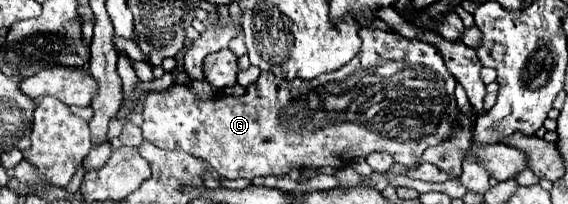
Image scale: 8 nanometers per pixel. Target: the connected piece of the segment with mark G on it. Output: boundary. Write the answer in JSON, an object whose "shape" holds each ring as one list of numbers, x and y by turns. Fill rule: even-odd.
{"shape":[[360,28,358,30,360,38,362,38,362,48,358,52,358,56,354,56,344,68,328,74,328,76,320,76,316,80,286,80,284,76,274,76,272,72,262,72,260,78,250,84,246,88,246,94,240,96,240,98,234,98,234,96,220,96,220,98,212,98,212,100,202,100,200,96,194,94,192,88,188,86,182,86,182,84,174,84,172,88,164,90,164,92,150,92,146,96,146,102,144,102,144,110,142,110,142,116,144,116,144,124,142,124,142,134,148,142,156,144,158,148,162,150,186,150,190,152,192,156,196,158,202,158,206,160,222,178,256,178,256,176,284,176,288,174,290,170,294,168,322,168,322,166,330,166,330,168,344,168,348,166,352,160,356,158,362,158,362,156,368,156,372,152,388,152,398,164,404,164,404,166,414,166,416,160,422,156,422,152,428,148,428,146,434,146,438,144,440,140,444,140,448,136,448,132,452,130,454,122,458,120,458,106,456,106,456,100,454,100,454,86,456,86,456,78,448,72,440,52,432,46,432,44,426,44,426,42,420,42,420,40,408,40,408,38,402,38,400,34,396,32,384,32,384,30,376,30,376,28],[386,62,394,62,394,70,386,76,380,74,380,66,384,66]]}

